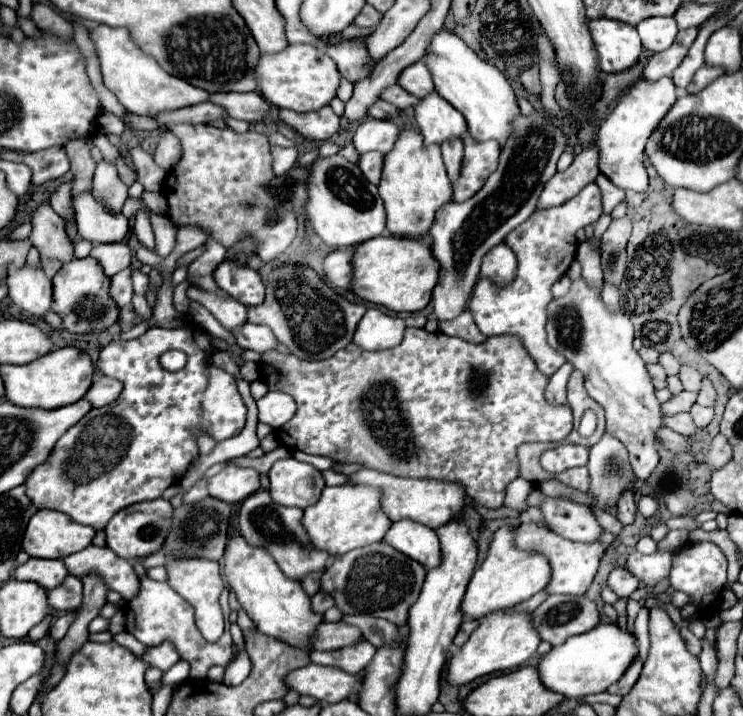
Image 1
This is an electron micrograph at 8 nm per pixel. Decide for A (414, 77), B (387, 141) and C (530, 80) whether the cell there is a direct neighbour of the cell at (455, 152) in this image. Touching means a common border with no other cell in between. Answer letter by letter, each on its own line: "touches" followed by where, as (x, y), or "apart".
A: apart
B: apart
C: apart

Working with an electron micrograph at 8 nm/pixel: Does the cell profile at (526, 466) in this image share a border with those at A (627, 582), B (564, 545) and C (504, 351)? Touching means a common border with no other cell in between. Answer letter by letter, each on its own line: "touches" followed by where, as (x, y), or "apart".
A: apart
B: apart
C: touches (523, 443)

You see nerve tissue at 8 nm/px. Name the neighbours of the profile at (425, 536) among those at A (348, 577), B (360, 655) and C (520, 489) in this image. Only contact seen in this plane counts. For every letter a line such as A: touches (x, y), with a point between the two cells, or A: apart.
A: touches (406, 554)
B: apart
C: apart

